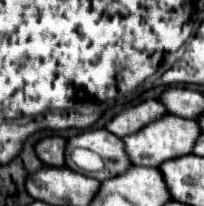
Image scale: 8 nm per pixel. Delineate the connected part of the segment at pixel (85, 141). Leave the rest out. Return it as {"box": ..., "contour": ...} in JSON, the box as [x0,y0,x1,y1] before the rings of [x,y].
{"box":[66,128,130,180],"contour":[[[104,128],[102,130],[86,130],[86,132],[80,132],[72,138],[68,138],[66,150],[70,150],[70,148],[88,148],[104,160],[102,172],[84,172],[86,176],[96,178],[96,180],[106,180],[110,176],[122,174],[130,166],[122,140]]]}

